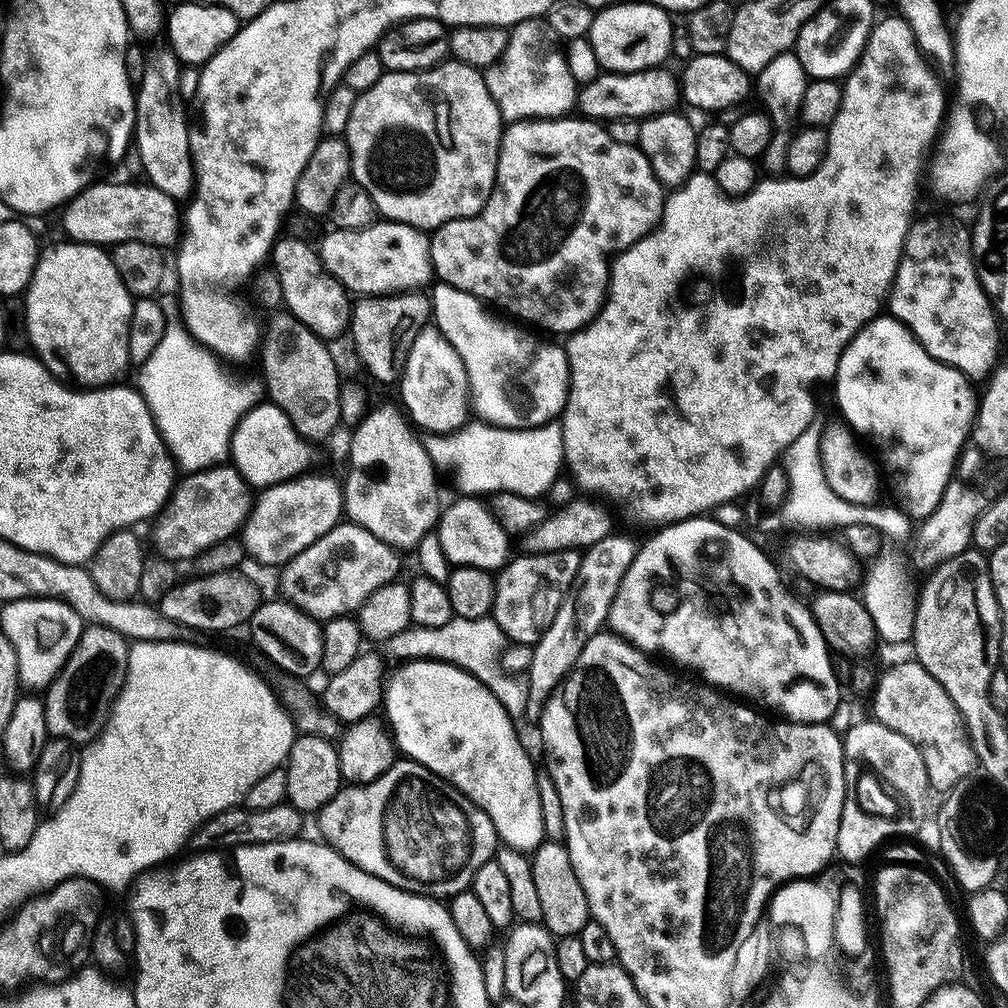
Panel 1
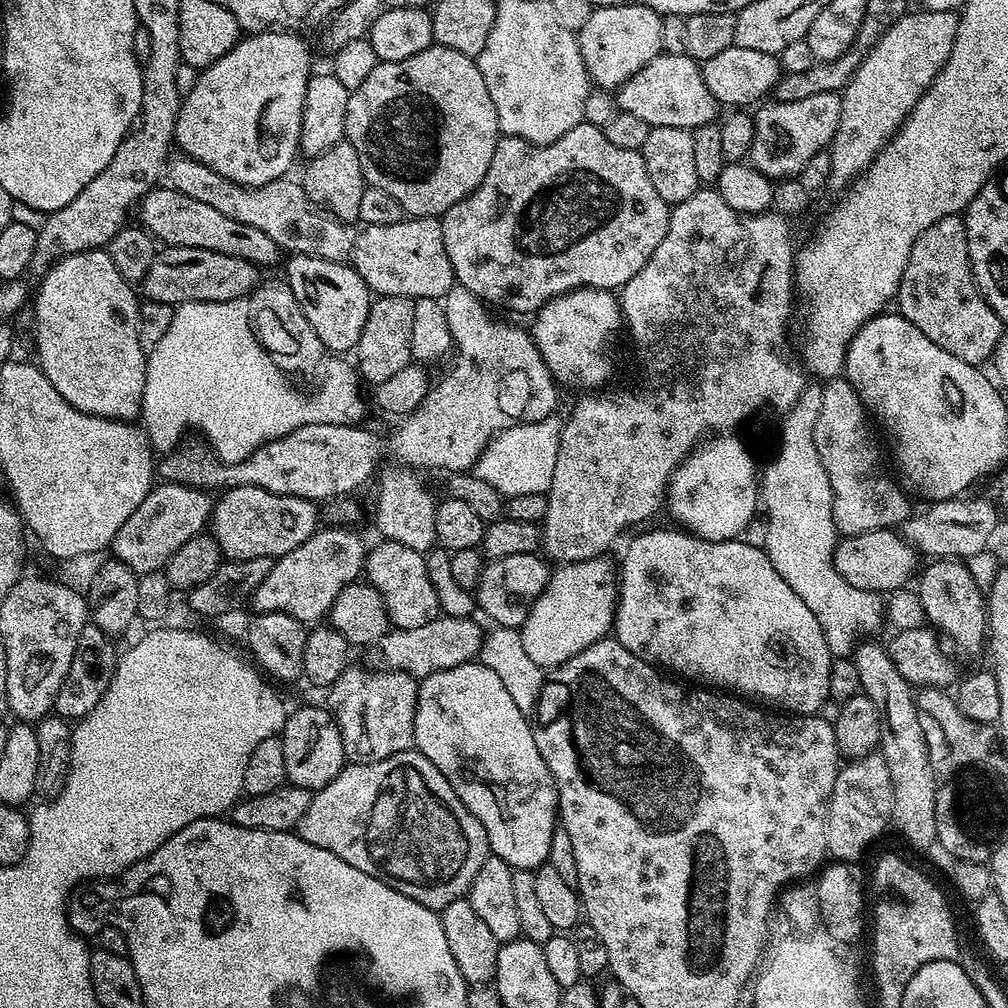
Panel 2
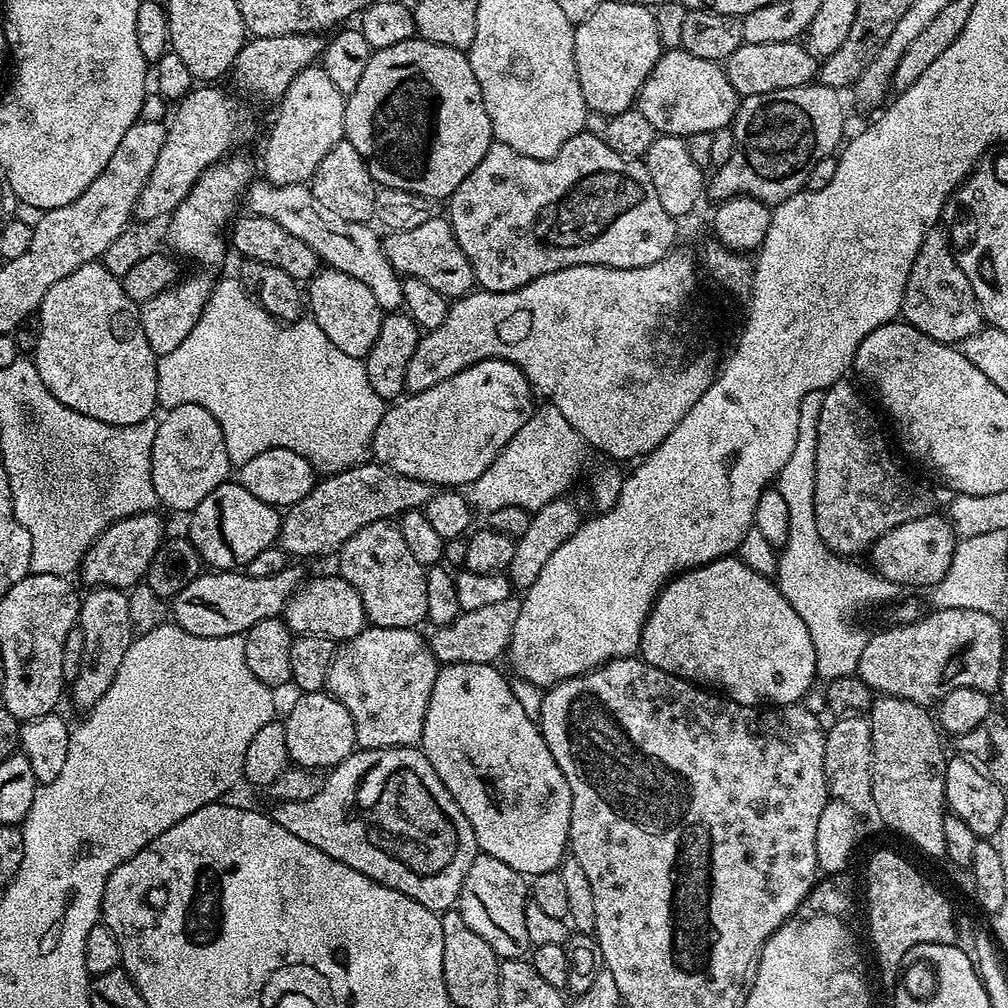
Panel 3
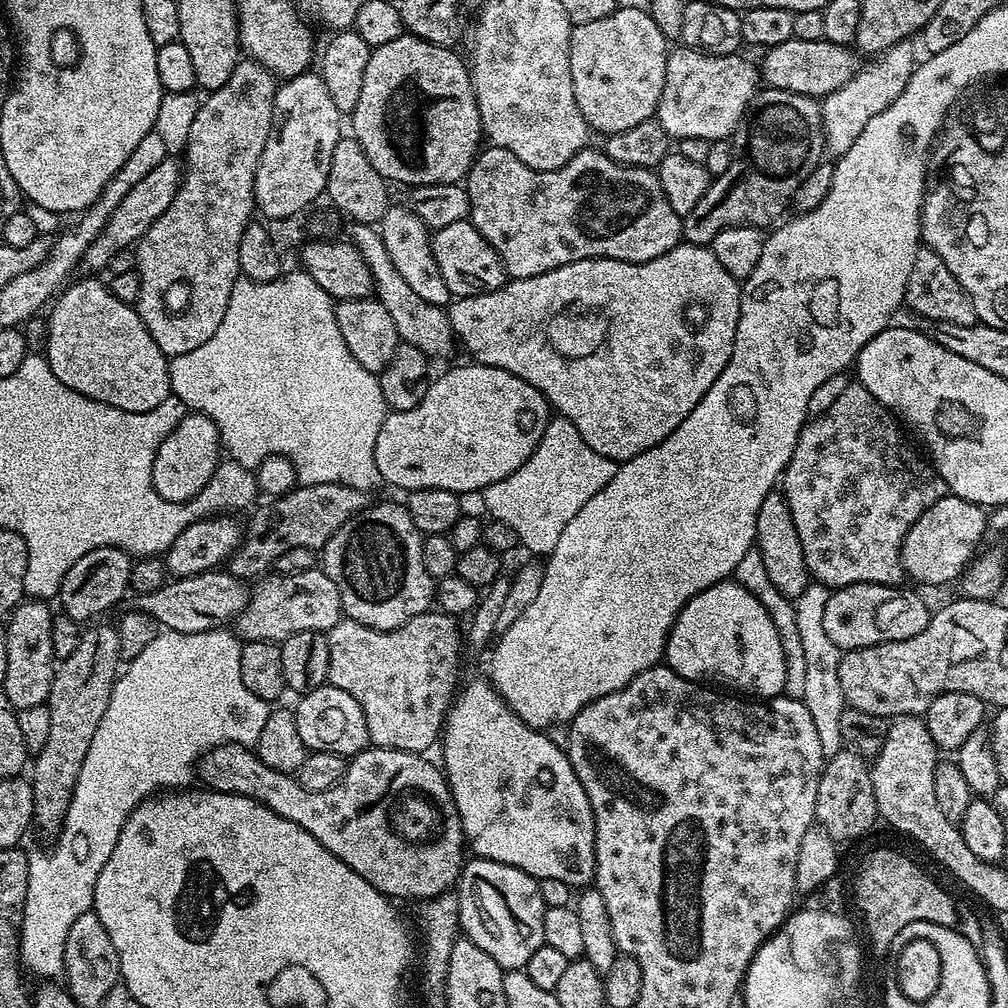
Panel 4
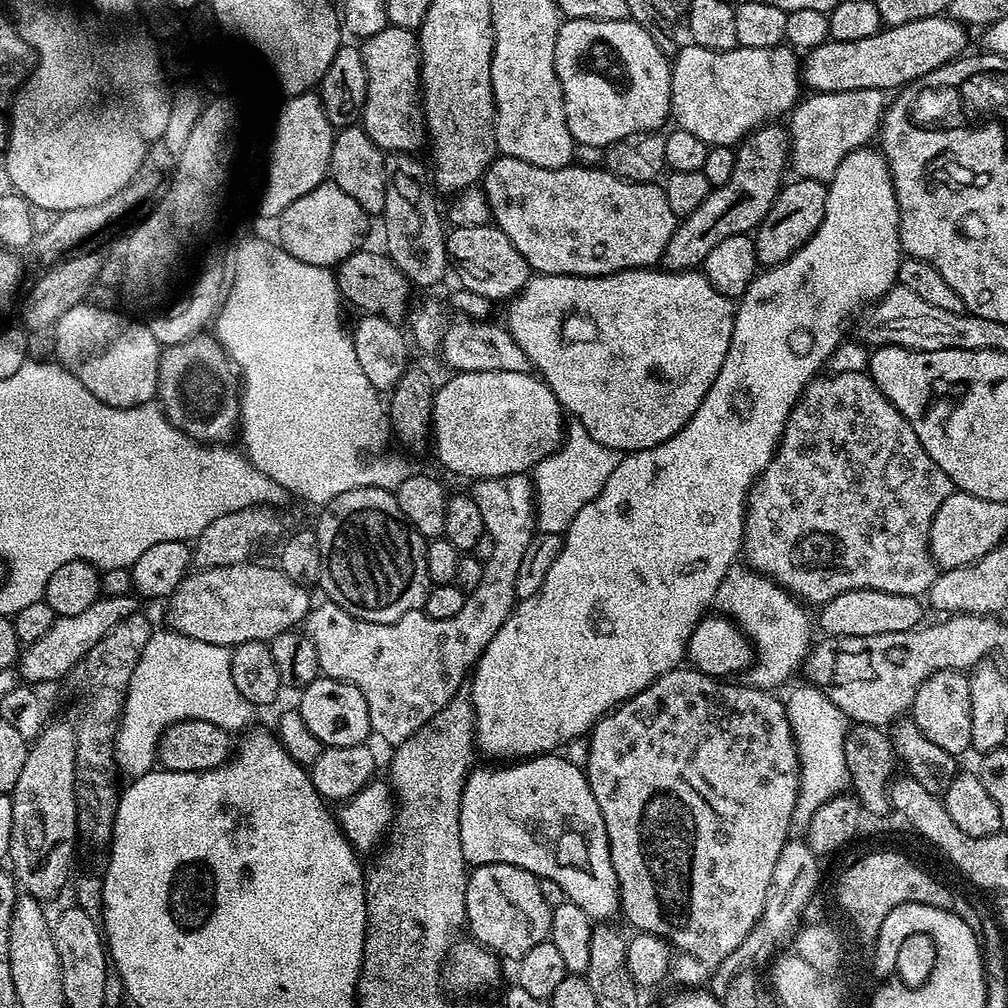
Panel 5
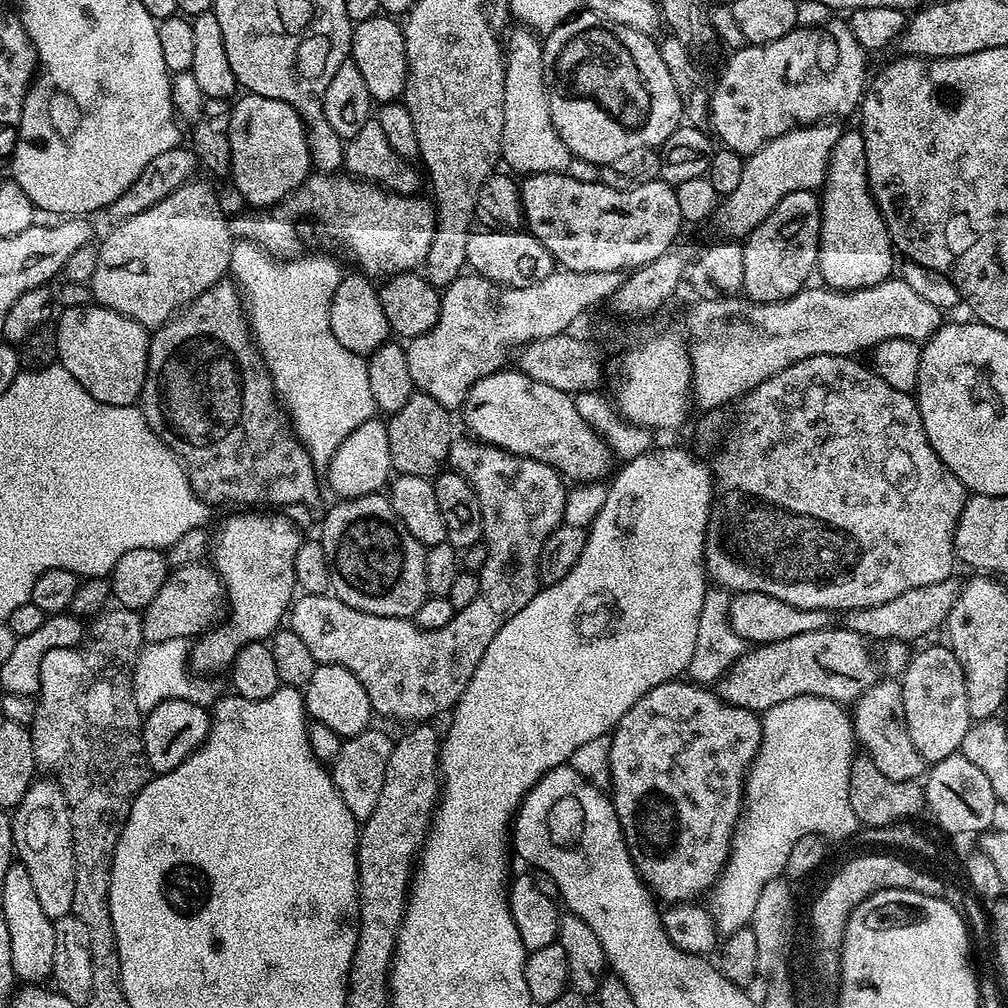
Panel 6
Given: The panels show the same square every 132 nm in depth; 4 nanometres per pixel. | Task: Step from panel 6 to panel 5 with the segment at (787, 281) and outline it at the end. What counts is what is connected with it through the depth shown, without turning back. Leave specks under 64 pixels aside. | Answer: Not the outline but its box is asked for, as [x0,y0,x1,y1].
[754,178,828,266]

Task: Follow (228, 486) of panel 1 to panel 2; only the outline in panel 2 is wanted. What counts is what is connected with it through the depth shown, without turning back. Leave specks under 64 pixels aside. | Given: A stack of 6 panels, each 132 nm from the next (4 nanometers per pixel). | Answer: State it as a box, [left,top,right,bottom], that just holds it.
[110,482,213,574]

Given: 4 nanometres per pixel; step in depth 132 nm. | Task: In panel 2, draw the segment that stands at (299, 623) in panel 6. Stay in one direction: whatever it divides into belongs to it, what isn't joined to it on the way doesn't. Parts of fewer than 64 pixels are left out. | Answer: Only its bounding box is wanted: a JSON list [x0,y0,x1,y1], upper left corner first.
[326,666,417,764]

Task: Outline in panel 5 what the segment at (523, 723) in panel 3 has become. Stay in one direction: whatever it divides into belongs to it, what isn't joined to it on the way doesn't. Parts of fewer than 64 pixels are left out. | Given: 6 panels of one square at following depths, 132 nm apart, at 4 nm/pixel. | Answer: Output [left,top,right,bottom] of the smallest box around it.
[460,754,620,922]

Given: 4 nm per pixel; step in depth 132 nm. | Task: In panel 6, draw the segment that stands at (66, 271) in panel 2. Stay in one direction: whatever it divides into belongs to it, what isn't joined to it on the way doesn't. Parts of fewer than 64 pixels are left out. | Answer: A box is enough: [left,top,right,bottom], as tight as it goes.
[55,304,149,406]

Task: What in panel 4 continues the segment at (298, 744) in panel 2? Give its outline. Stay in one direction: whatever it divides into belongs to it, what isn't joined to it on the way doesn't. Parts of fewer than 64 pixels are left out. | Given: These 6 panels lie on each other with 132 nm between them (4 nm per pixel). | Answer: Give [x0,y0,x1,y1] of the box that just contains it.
[294,684,369,758]

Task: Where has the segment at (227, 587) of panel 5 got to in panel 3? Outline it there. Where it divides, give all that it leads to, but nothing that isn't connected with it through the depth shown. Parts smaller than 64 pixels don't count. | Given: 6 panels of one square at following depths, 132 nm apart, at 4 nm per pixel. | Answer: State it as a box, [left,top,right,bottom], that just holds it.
[282,574,366,642]

